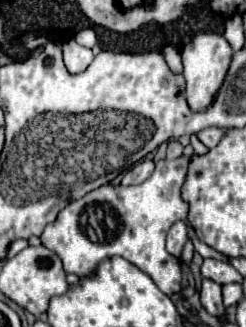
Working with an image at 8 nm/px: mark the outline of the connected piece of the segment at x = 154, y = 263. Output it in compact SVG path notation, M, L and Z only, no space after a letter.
M178 157L174 161L158 161L154 173L140 185L114 187L104 185L90 191L82 199L68 203L42 233L42 245L54 251L64 265L66 273L92 275L98 263L106 257L124 257L146 273L164 295L180 291L182 271L180 259L170 255L164 247L164 239L174 221L186 219L188 207L180 197L180 187L186 179L188 159Z

